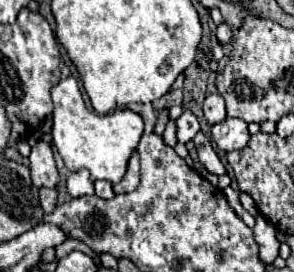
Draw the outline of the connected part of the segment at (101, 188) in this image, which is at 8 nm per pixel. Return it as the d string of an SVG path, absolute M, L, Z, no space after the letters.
M95 181L95 195L101 199L113 199L113 185L109 181Z

